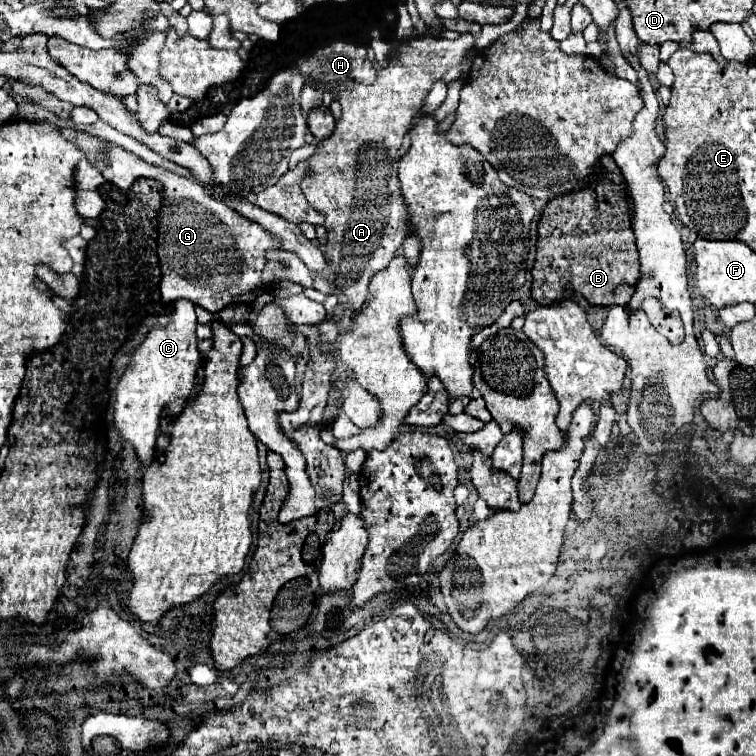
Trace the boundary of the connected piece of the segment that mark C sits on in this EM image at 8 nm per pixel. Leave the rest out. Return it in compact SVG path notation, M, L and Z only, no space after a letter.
M176 300L174 312L170 314L172 322L168 326L154 326L146 340L132 354L132 364L124 372L116 388L116 404L114 404L114 428L120 438L126 440L140 464L148 468L154 460L164 462L164 454L158 450L156 440L160 436L160 420L162 416L176 418L180 410L184 410L184 402L188 402L194 384L196 372L200 366L200 352L196 348L196 314L194 304L190 300Z

